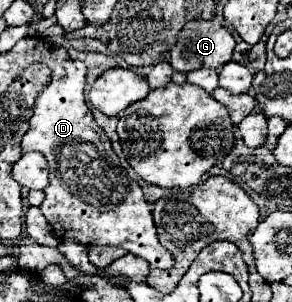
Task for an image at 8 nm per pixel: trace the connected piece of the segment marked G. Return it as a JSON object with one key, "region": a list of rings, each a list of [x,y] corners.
{"region":[[[191,20],[177,34],[177,42],[171,48],[171,66],[177,72],[185,72],[185,74],[191,70],[197,70],[197,68],[219,70],[221,66],[225,66],[231,60],[233,48],[235,48],[235,38],[219,22],[215,22],[215,20],[211,20],[211,22]]]}

